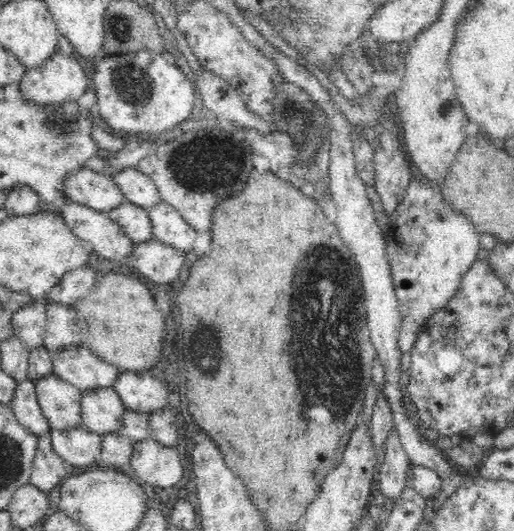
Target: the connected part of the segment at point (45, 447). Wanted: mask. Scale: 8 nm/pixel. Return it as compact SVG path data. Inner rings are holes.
M51 433L41 434L38 436L38 446L33 458L33 471L29 482L49 496L49 491L66 478L64 461L53 449Z

